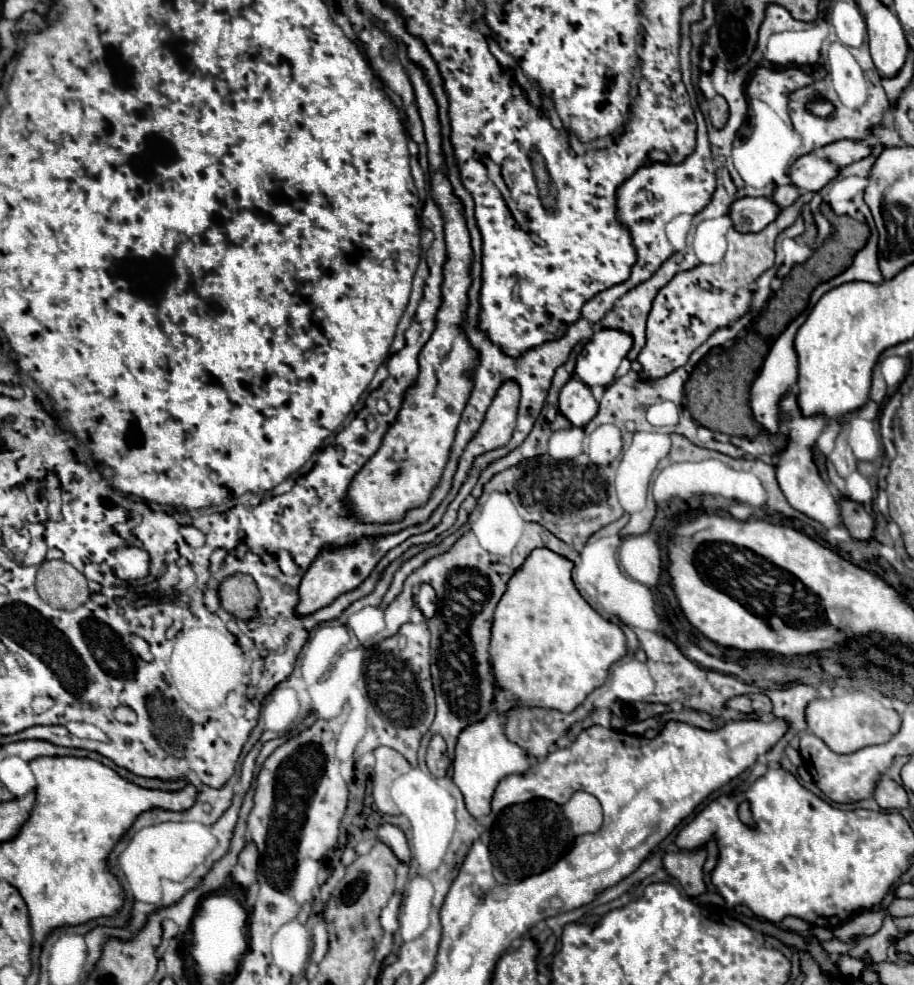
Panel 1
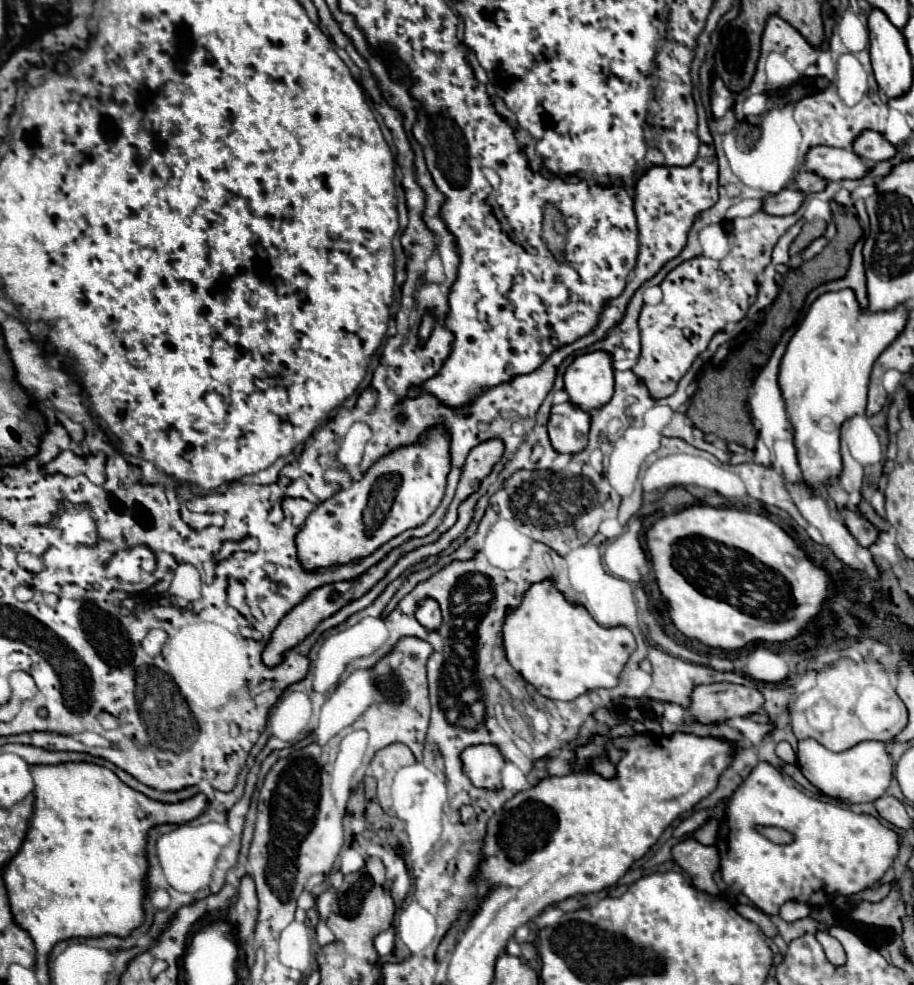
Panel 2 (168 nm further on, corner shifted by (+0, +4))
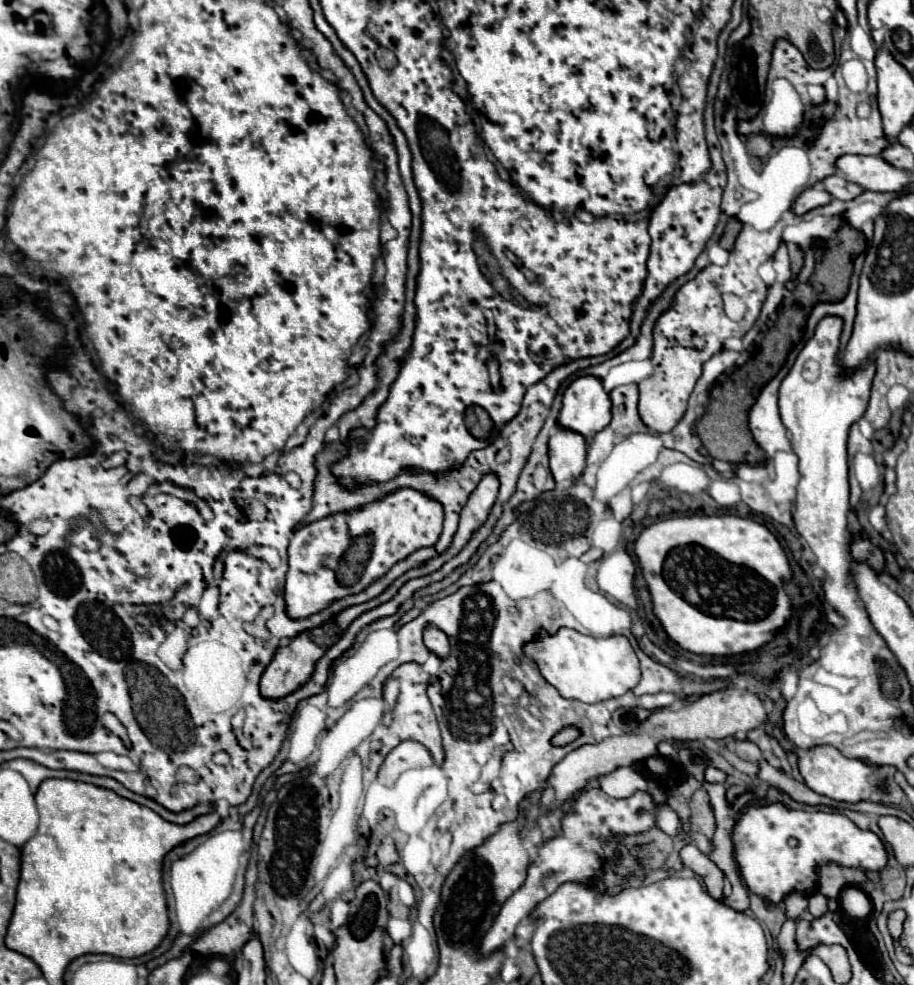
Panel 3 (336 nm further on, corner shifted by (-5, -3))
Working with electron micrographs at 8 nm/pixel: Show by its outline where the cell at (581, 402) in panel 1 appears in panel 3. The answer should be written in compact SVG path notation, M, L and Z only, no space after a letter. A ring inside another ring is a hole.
M555 427L549 439L549 467L555 483L577 479L585 469L587 443L581 435Z

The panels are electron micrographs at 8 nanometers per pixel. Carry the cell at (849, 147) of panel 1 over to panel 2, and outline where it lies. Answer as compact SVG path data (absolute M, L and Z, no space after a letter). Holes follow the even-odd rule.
M864 130L854 142L852 142L852 150L854 154L858 154L860 158L868 160L868 162L880 162L880 160L888 160L896 154L894 146L890 142L886 142L882 138L882 134L872 132L872 130Z

